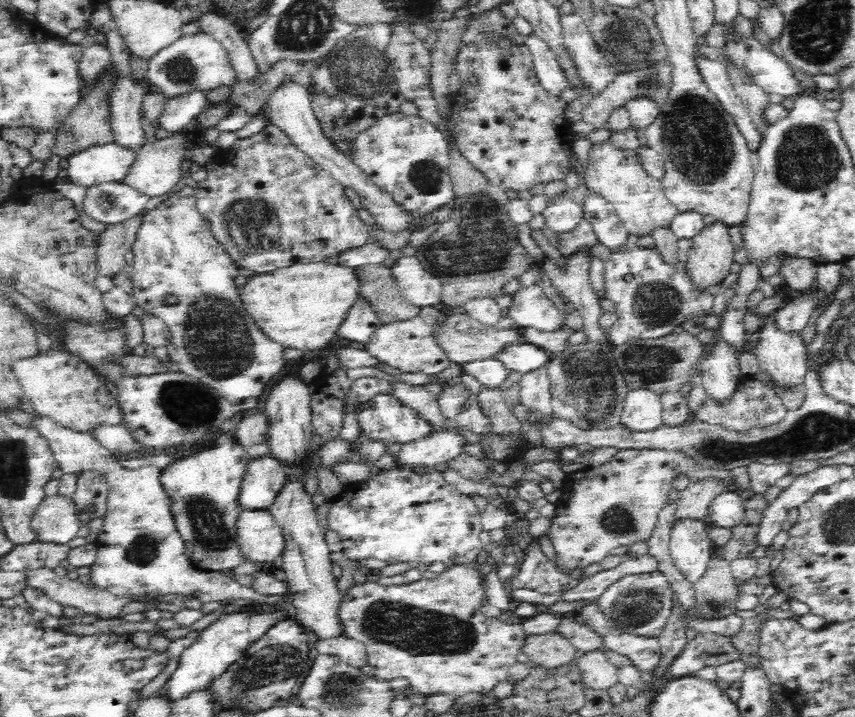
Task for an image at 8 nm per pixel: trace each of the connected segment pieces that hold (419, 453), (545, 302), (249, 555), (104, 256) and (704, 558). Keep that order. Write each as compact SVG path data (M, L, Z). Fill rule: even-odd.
M445 427L428 438L401 446L399 466L422 467L450 462L466 454L468 440L457 429Z
M537 285L520 289L506 314L522 330L532 328L540 332L558 332L567 327L566 311L558 310Z
M268 510L241 511L236 537L245 560L259 564L261 570L279 573L285 536Z
M144 210L122 224L108 224L104 232L99 234L99 247L96 250L100 275L112 277L126 267L125 254L132 251L147 214L147 210Z
M677 518L671 528L672 558L693 583L705 574L708 561L714 557L714 544L708 537L709 528L707 520L695 518Z

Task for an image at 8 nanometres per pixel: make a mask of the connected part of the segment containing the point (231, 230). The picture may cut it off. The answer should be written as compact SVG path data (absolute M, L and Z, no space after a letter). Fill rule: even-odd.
M268 125L265 129L251 137L238 139L234 146L228 150L217 150L213 161L204 166L204 168L207 170L207 177L198 183L198 188L196 189L197 208L204 215L205 219L212 223L214 235L218 237L220 243L226 245L226 251L230 253L230 257L241 268L249 269L256 274L271 274L280 268L290 267L296 263L308 264L311 262L322 262L326 258L337 258L344 252L366 245L368 238L371 237L371 227L366 226L359 218L358 209L352 206L350 200L344 193L345 186L342 186L328 171L322 170L320 165L316 165L308 155L298 150L294 144L290 143L290 139L282 131L278 130L276 126Z

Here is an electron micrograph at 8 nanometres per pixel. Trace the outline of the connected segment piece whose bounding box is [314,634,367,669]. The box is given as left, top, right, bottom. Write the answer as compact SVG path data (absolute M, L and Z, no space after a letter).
M340 634L330 638L318 638L314 650L320 654L340 657L346 664L354 668L366 666L367 652L362 643L346 638Z

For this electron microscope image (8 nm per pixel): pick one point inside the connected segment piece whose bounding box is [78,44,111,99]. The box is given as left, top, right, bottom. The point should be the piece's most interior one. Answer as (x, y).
(94, 59)

